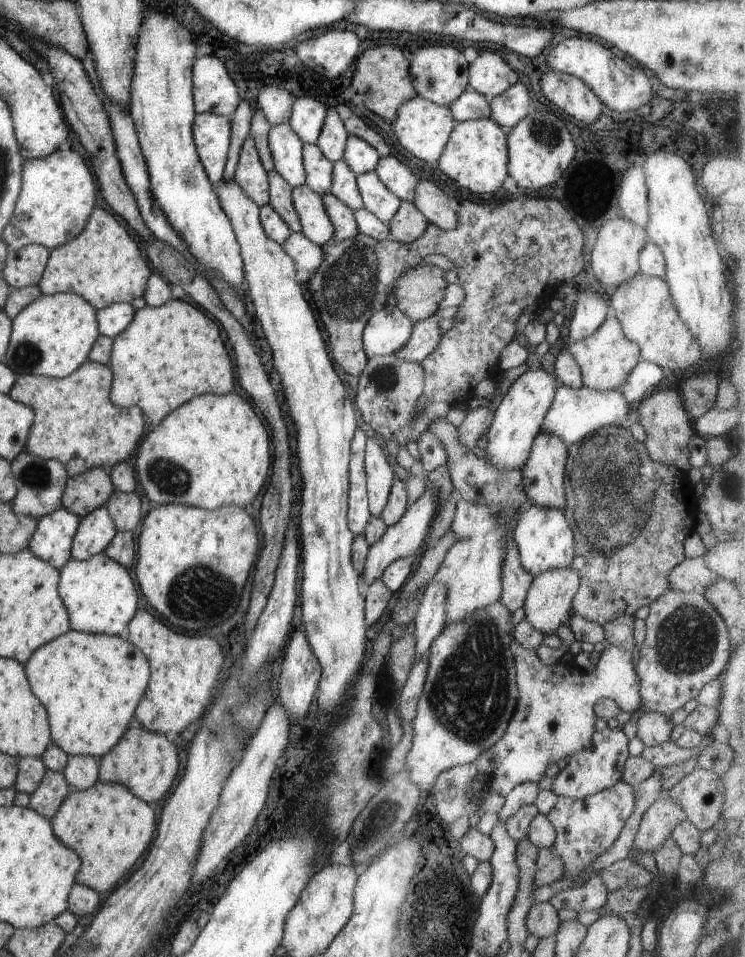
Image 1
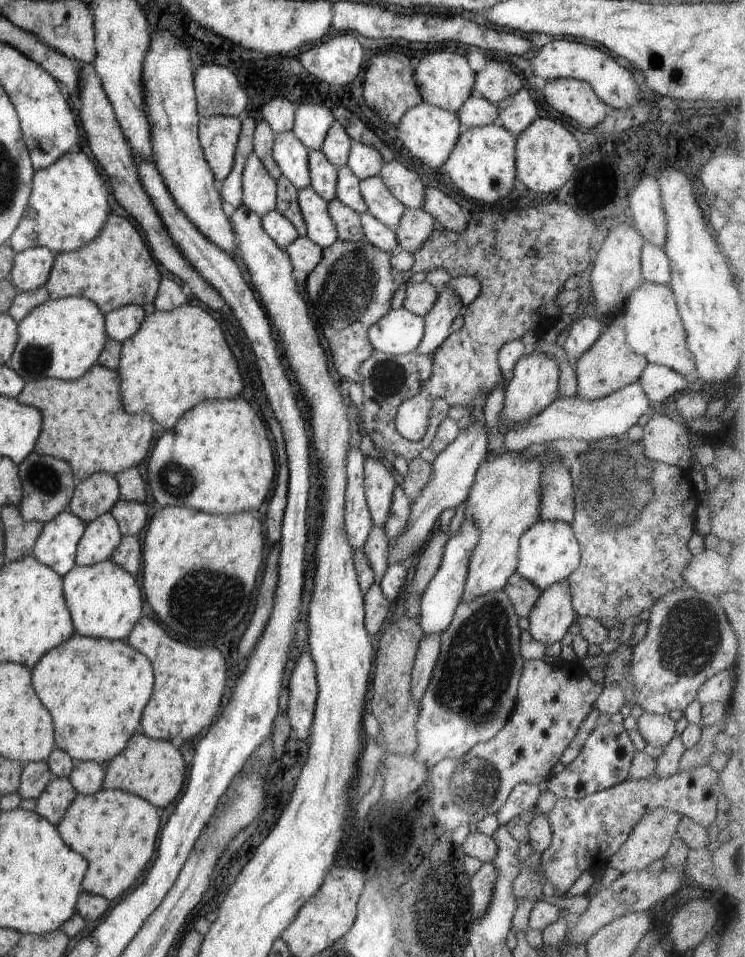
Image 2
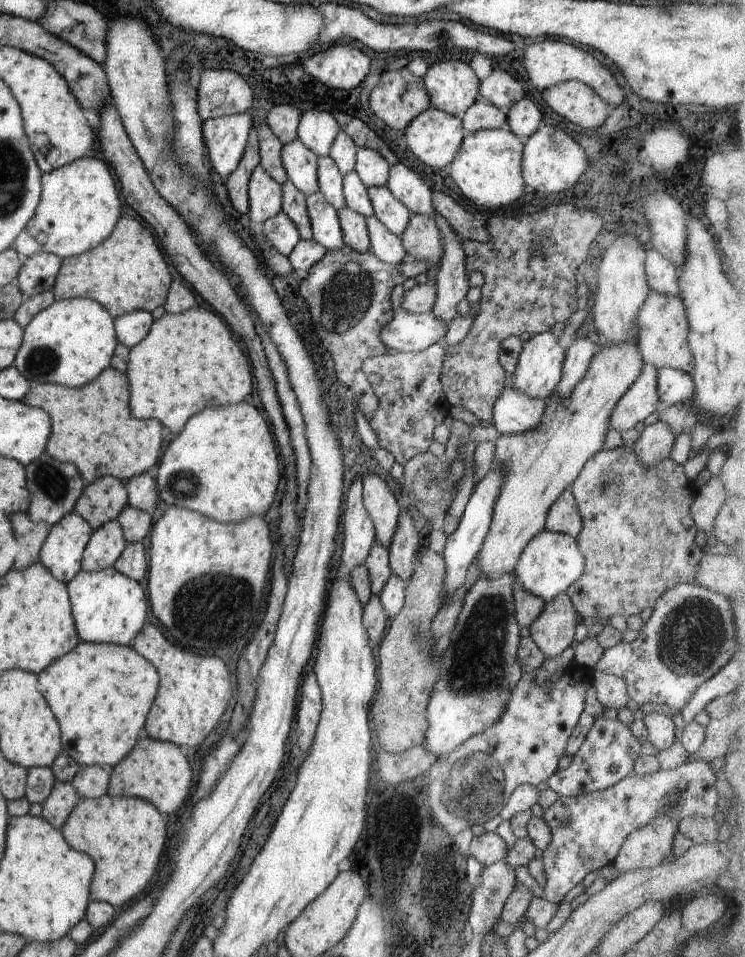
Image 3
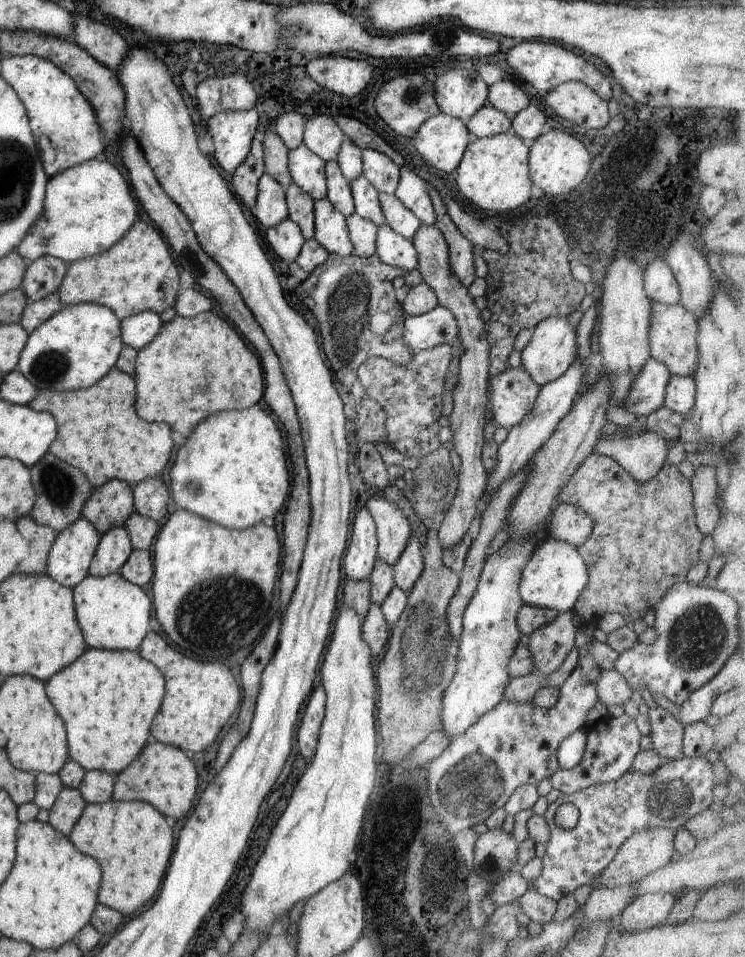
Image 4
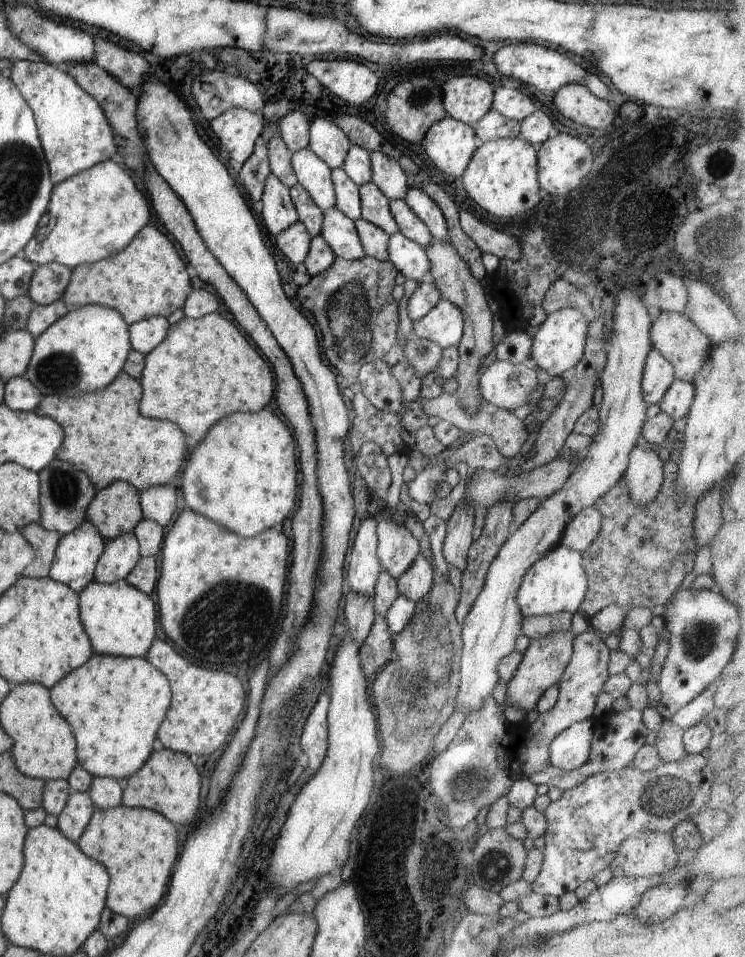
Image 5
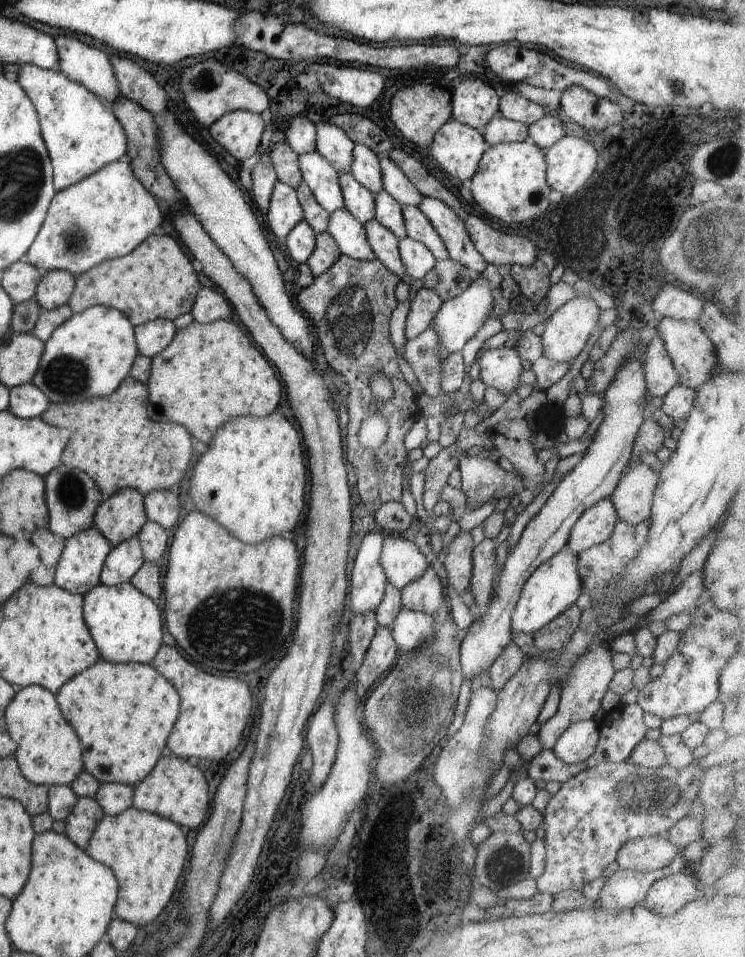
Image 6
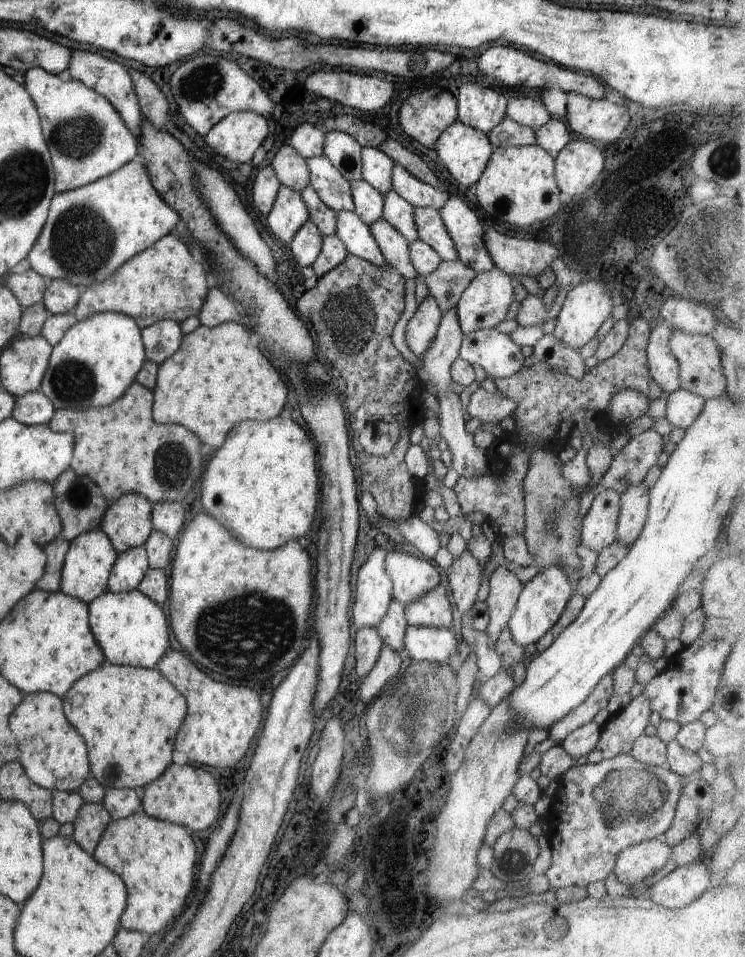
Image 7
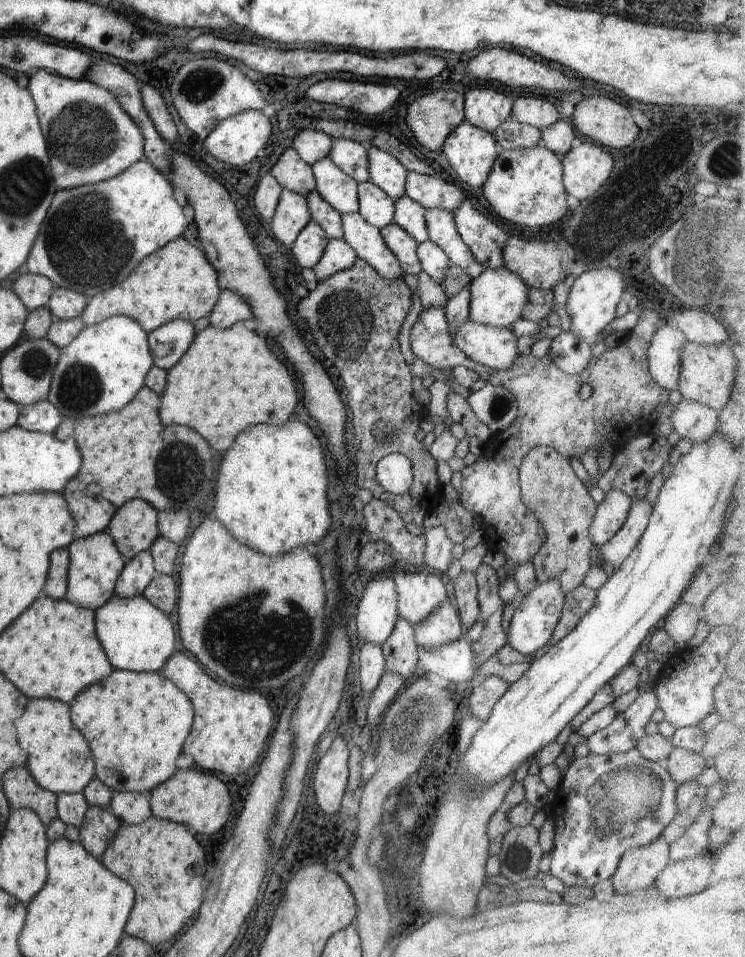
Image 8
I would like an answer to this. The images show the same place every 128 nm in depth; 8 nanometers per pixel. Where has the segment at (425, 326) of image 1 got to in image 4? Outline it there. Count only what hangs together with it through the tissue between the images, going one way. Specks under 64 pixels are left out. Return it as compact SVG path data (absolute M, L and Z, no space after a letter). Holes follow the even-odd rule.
M429 185L429 193L432 194L433 209L436 213L434 225L445 238L449 250L448 264L451 274L461 285L468 289L476 278L474 274L474 261L477 256L476 248L456 228L446 210L442 197L438 196L432 188L434 187Z

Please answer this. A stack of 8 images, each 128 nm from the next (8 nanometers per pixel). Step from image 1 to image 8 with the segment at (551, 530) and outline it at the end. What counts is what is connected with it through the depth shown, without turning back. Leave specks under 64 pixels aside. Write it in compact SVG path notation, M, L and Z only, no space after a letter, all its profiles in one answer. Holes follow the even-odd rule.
M552 577L537 583L528 594L521 595L519 600L520 603L516 606L510 627L507 630L507 643L520 654L532 655L552 638L562 614L565 592L561 587L561 582L556 577Z

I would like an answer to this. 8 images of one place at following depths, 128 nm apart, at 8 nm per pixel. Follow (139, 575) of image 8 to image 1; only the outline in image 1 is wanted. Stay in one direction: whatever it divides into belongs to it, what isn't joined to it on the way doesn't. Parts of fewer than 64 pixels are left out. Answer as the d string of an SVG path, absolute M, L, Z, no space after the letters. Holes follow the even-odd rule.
M105 506L95 508L89 515L80 519L80 524L73 536L71 558L83 561L103 552L117 531L108 509Z

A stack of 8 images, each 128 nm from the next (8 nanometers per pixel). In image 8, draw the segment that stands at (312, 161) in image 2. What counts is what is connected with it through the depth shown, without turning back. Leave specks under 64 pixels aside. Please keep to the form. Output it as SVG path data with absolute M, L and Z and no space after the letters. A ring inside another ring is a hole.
M371 180L358 183L358 212L368 224L381 229L393 222L395 200Z

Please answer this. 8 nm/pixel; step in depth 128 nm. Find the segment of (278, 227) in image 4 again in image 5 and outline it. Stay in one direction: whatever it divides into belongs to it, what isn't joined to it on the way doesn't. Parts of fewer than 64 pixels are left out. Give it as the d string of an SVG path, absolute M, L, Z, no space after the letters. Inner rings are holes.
M298 220L291 224L286 230L279 232L276 236L276 246L280 252L297 265L303 262L310 250L311 234L306 227Z

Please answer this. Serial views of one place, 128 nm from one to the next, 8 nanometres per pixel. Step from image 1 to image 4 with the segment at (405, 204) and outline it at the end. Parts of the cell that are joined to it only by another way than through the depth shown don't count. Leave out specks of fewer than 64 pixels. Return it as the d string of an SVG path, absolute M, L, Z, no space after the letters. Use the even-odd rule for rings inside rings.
M422 223L411 238L417 250L416 269L437 296L437 304L446 307L455 316L458 323L461 344L459 346L459 369L456 388L453 392L453 411L449 415L453 435L451 441L460 456L461 464L458 475L459 485L450 508L443 514L443 519L436 526L437 537L442 548L452 548L464 538L470 528L470 522L480 516L483 494L486 490L488 473L482 463L481 450L485 443L484 429L488 422L485 417L487 407L487 376L489 375L489 344L486 339L485 321L480 316L481 310L474 305L474 299L468 295L468 289L451 274L448 264L449 250L443 234L436 225Z

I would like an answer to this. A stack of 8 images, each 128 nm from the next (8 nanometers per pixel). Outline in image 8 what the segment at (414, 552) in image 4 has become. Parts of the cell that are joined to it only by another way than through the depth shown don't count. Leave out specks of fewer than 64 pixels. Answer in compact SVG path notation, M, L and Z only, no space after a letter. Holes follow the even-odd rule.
M444 601L439 609L430 614L427 621L413 626L418 645L425 649L438 648L463 636L462 621L451 601Z

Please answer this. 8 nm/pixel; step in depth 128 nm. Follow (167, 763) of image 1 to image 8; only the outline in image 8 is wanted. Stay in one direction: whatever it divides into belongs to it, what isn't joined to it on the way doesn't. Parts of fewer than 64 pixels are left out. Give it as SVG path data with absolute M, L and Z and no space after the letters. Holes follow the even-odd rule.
M196 768L179 769L174 776L162 781L148 793L152 815L156 818L183 824L198 834L214 834L230 816L230 792L218 775L200 772Z

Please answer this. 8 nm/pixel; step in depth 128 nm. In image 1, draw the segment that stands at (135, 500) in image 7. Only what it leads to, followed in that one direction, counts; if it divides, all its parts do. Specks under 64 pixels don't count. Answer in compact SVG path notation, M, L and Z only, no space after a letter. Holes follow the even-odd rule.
M106 468L86 469L66 481L62 507L82 518L95 508L104 507L107 498L114 491L114 485Z

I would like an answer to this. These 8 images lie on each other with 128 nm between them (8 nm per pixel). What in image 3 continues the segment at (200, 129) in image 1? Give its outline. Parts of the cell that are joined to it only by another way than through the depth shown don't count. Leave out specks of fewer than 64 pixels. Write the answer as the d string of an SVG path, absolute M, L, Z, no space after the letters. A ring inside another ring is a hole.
M250 112L203 121L204 144L216 174L226 178L236 170L244 154L249 132L254 126Z

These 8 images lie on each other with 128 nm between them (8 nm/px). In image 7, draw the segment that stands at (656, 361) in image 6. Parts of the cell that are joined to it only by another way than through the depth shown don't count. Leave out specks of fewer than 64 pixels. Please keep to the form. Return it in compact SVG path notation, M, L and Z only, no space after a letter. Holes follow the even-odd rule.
M654 319L654 326L649 334L647 346L647 363L650 376L666 392L681 388L679 379L679 364L671 354L669 340L672 327Z

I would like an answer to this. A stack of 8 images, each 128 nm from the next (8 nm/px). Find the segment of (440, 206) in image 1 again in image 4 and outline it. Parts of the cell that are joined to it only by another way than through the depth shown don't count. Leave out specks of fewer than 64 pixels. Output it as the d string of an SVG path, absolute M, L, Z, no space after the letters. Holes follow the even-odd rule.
M445 195L442 200L456 228L475 248L490 249L501 253L506 252L508 244L500 234L488 228L486 224L482 223L482 220L474 218L468 212L462 210L456 200L449 195Z

